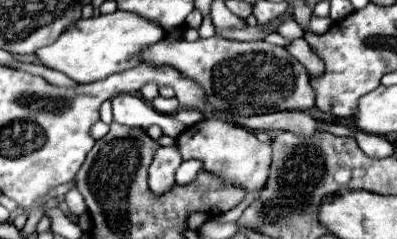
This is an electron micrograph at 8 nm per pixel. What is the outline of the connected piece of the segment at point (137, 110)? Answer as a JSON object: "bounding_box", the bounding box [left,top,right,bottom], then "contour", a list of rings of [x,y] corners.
{"bounding_box":[111,93,185,137],"contour":[[[123,93],[123,95],[113,97],[111,103],[113,103],[113,119],[121,125],[141,127],[141,129],[149,129],[151,125],[159,125],[163,129],[163,133],[169,137],[177,137],[185,129],[183,123],[175,121],[171,115],[159,113],[145,99],[137,97],[137,95]]]}

